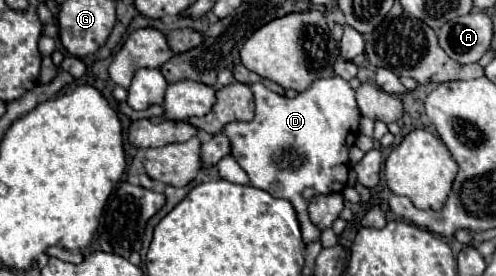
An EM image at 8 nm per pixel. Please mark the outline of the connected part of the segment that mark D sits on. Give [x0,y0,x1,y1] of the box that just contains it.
[223,77,361,245]

